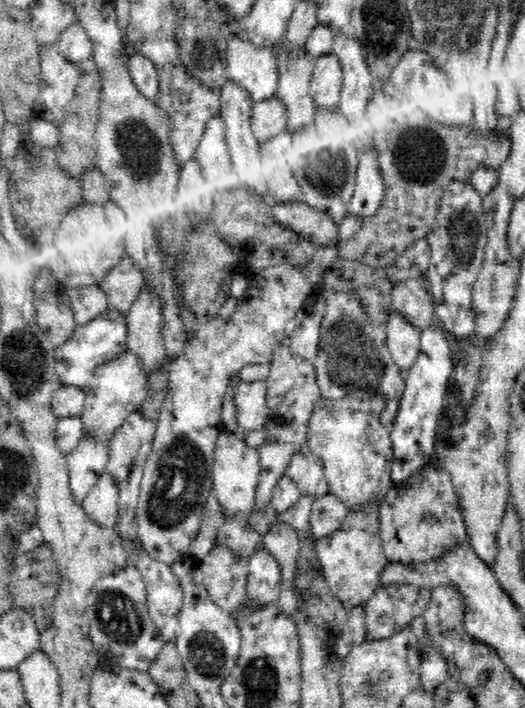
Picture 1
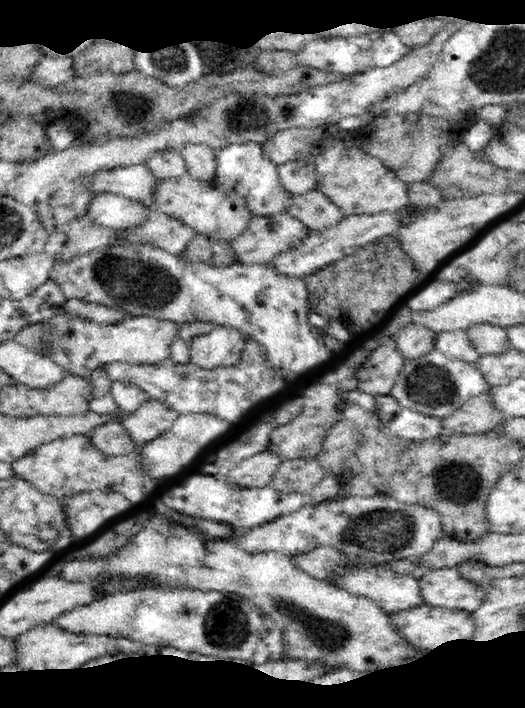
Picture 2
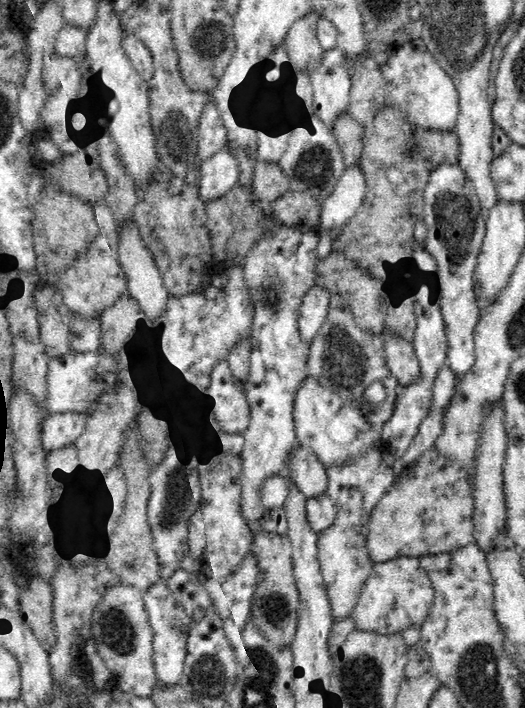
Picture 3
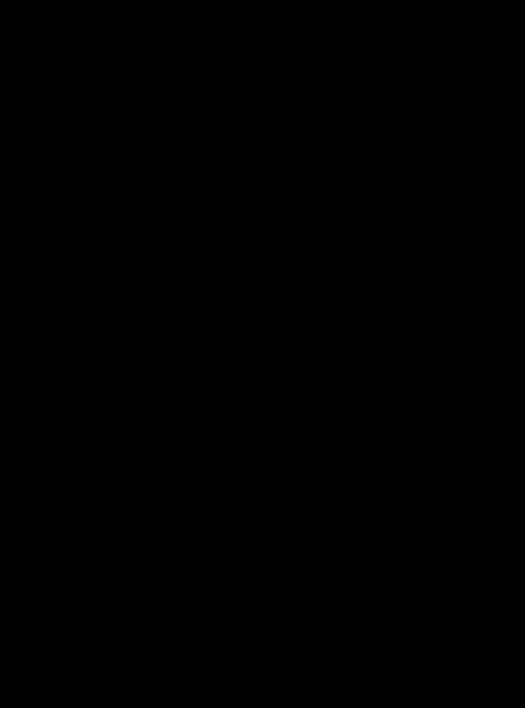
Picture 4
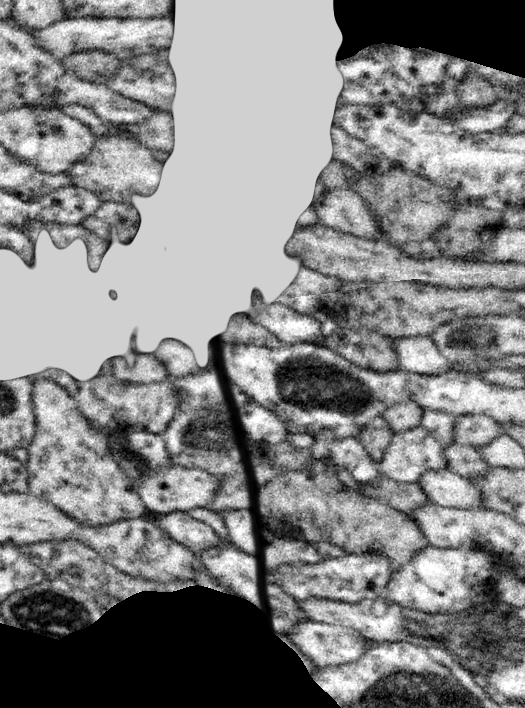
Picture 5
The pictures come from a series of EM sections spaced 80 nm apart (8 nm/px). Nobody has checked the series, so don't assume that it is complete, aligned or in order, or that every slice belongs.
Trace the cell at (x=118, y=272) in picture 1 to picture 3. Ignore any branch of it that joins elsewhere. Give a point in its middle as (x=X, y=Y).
(x=122, y=318)

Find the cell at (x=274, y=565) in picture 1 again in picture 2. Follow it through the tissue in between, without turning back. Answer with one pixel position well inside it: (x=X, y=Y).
(x=38, y=372)

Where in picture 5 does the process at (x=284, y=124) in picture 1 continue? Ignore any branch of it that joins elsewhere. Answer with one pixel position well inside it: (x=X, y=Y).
(x=477, y=430)

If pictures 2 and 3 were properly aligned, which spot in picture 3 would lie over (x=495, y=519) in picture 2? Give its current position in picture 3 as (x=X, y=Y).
(x=445, y=114)

